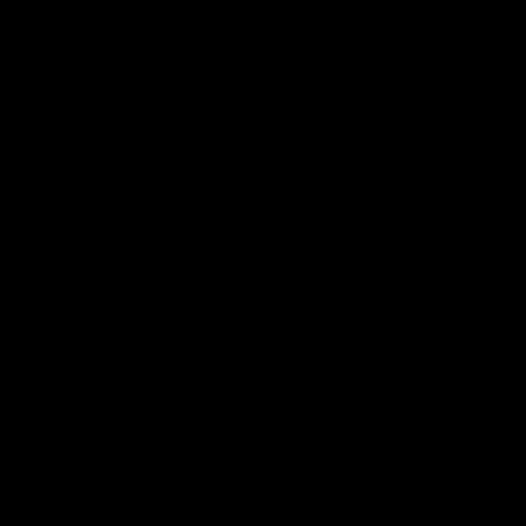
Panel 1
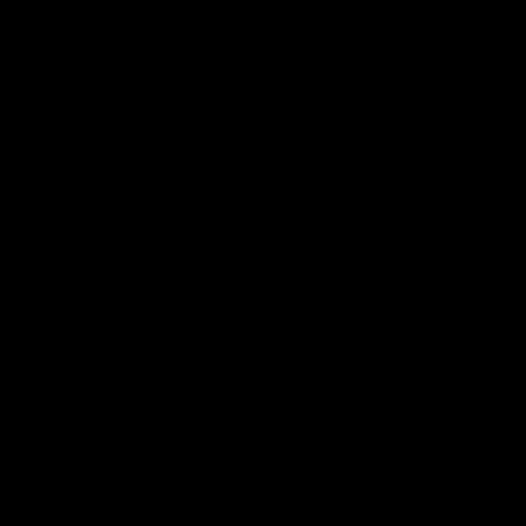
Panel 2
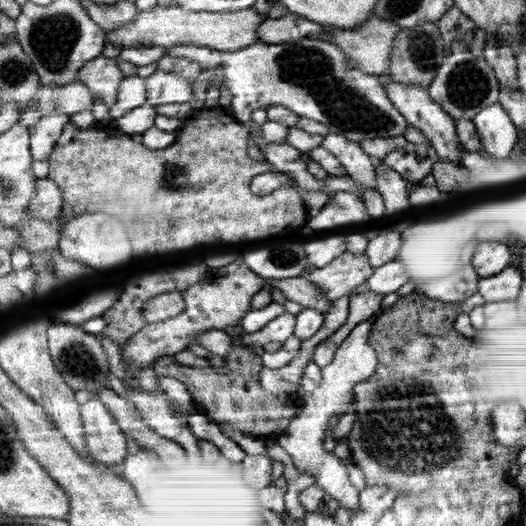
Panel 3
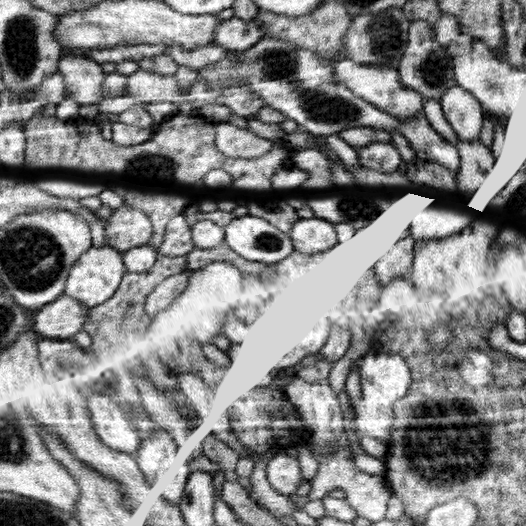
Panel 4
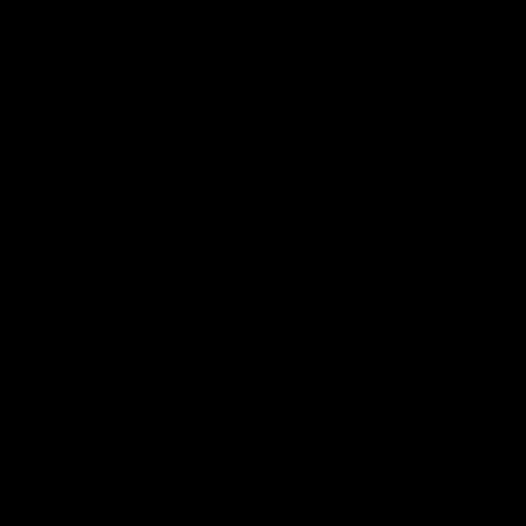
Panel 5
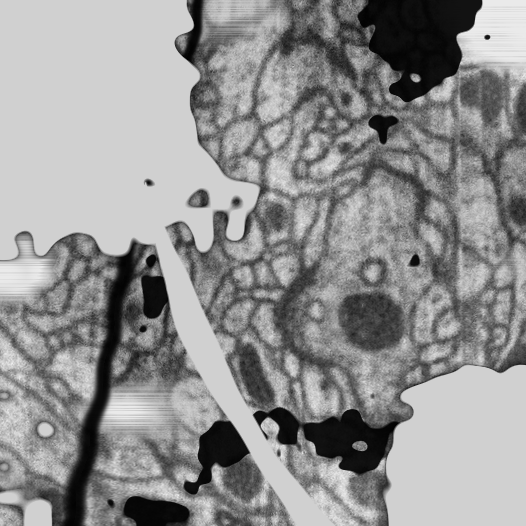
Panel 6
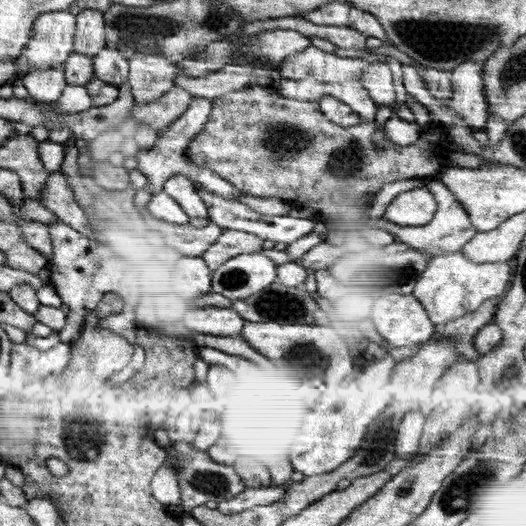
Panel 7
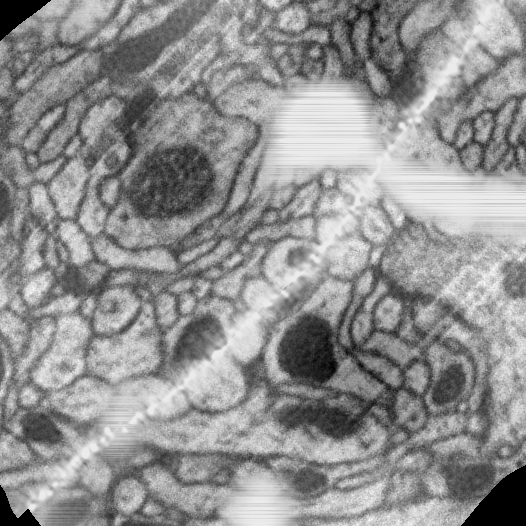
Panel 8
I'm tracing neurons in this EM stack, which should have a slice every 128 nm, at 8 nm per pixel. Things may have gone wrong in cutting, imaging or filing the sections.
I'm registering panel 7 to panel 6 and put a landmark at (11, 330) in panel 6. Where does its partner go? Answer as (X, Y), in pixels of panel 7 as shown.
(290, 518)

